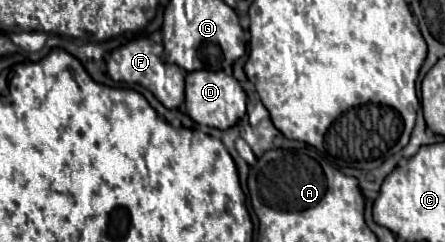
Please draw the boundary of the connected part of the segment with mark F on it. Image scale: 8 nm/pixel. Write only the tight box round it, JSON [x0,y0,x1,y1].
[107,38,185,108]

